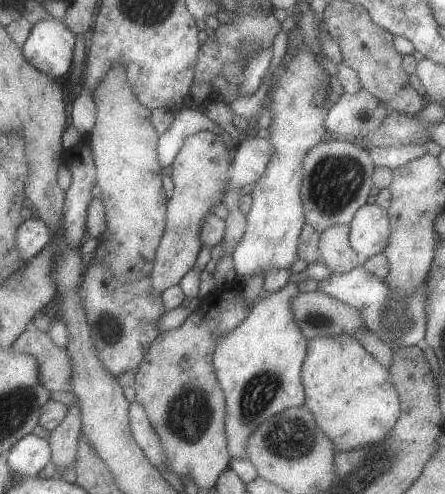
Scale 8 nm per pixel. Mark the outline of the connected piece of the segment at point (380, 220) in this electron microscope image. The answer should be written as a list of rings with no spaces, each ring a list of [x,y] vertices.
[[[377,203],[362,205],[349,224],[349,241],[362,260],[380,254],[389,241],[387,209]]]

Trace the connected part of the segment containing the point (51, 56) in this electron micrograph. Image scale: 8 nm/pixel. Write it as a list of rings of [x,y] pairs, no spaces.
[[[50,16],[32,26],[25,43],[26,56],[50,76],[60,78],[72,72],[78,35],[58,17]]]

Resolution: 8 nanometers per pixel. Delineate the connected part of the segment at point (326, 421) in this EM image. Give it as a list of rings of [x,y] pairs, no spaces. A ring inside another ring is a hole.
[[[352,335],[308,339],[301,379],[306,406],[312,410],[319,428],[334,443],[336,452],[377,443],[398,420],[401,398],[390,371]]]

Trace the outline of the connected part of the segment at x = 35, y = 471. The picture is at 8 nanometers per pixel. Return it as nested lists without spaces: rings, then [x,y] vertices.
[[[29,434],[9,452],[8,458],[14,472],[24,477],[35,477],[53,460],[50,440]]]

